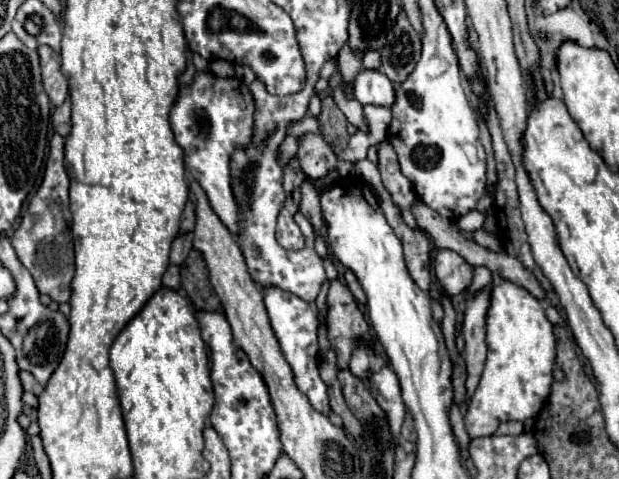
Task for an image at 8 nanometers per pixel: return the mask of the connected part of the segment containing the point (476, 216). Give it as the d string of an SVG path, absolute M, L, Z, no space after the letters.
M471 211L468 214L460 217L456 224L461 231L471 232L481 229L485 223L485 215L479 211Z

